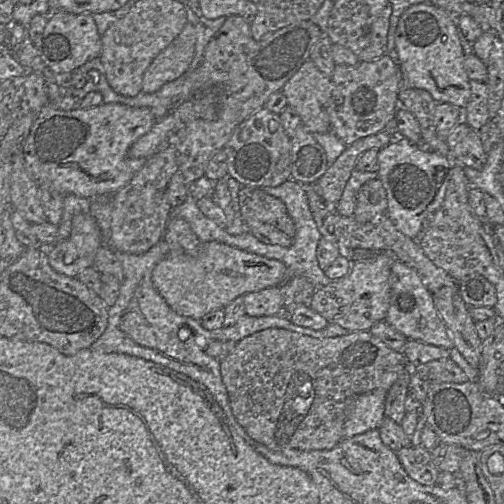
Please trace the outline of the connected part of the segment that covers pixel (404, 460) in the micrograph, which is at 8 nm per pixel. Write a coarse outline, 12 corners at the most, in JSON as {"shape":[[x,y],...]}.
{"shape":[[403,446],[395,452],[406,473],[422,485],[436,485],[430,450]]}

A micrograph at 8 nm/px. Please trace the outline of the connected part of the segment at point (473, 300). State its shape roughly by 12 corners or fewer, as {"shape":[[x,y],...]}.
{"shape":[[473,273],[458,282],[467,307],[494,307],[495,286]]}

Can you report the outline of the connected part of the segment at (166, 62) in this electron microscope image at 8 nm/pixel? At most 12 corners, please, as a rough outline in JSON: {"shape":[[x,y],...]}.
{"shape":[[188,21],[151,62],[142,91],[153,93],[189,68],[196,29]]}

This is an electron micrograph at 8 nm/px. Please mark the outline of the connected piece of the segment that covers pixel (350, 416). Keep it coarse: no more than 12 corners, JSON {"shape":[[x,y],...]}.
{"shape":[[387,390],[354,397],[343,438],[378,429]]}

